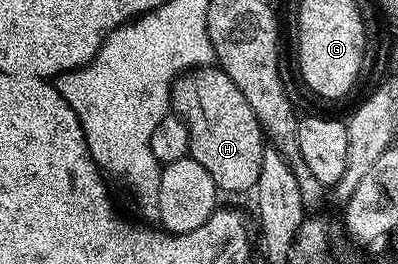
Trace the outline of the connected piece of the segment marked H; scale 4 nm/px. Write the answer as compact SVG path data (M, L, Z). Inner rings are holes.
M199 67L182 74L170 88L170 108L188 127L190 136L190 152L188 156L196 159L208 175L216 182L219 190L226 193L246 193L257 186L260 179L260 163L262 152L268 148L260 123L256 119L256 111L248 107L248 99L240 95L240 87L228 79L228 75L220 67Z

